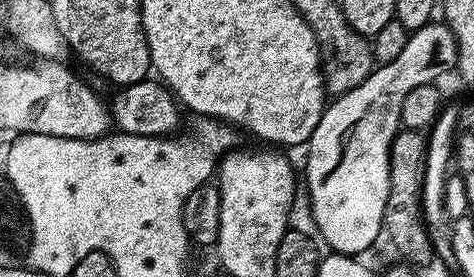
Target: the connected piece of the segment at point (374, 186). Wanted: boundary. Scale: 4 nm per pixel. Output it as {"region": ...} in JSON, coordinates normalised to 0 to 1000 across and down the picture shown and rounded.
{"region":[[[909,83],[867,116],[852,184],[844,184],[844,202],[827,213],[827,227],[797,235],[776,271],[776,285],[759,300],[759,314],[743,314],[743,329],[711,339],[690,375],[643,542],[646,682],[654,693],[654,769],[671,823],[669,852],[681,874],[688,866],[705,895],[698,903],[707,917],[764,921],[797,852],[808,852],[806,794],[823,671],[823,520],[844,462],[844,386],[852,343],[861,343],[861,329],[876,314],[918,303],[926,289],[922,278],[937,274],[947,249],[956,253],[964,227],[966,159],[947,90]]]}

